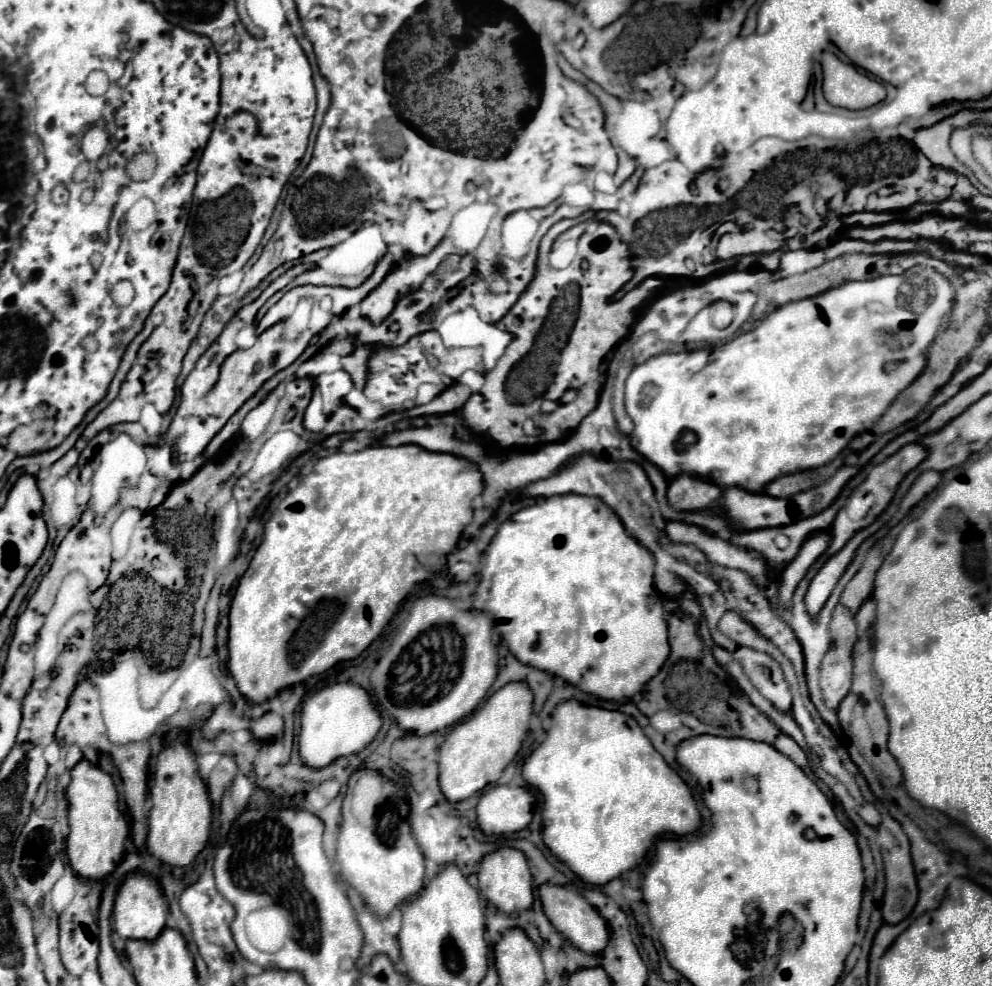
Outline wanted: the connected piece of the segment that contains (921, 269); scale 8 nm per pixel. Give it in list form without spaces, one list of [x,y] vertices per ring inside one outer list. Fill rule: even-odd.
[[[915,265],[909,271],[905,271],[903,275],[885,275],[885,277],[871,279],[871,281],[849,281],[845,285],[825,291],[825,295],[787,303],[785,307],[779,307],[771,315],[767,315],[759,323],[757,329],[747,331],[723,345],[717,345],[711,351],[655,355],[649,361],[637,365],[625,383],[625,411],[635,425],[633,433],[629,435],[631,447],[637,453],[645,455],[645,459],[649,459],[649,463],[659,467],[667,479],[673,479],[683,473],[687,473],[687,475],[707,473],[707,479],[711,479],[719,487],[741,487],[749,493],[759,493],[759,489],[765,489],[767,483],[771,483],[773,479],[777,479],[781,475],[821,467],[821,465],[829,463],[831,459],[835,459],[855,435],[869,431],[873,427],[873,423],[895,401],[895,397],[905,387],[909,387],[909,383],[913,379],[917,379],[917,375],[925,367],[927,347],[935,339],[937,331],[943,329],[947,323],[949,311],[953,307],[953,295],[955,295],[955,291],[953,291],[951,281],[947,277],[943,277],[941,273],[937,273],[931,267]],[[887,363],[895,363],[895,369],[885,371]]]

